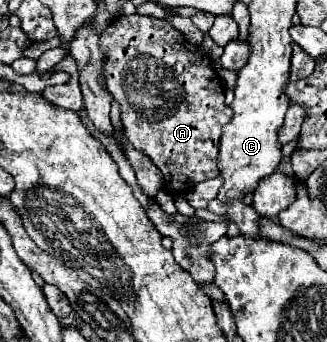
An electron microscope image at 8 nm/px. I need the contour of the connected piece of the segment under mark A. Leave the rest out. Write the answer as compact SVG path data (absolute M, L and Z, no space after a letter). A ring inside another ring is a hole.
M119 16L109 22L107 30L99 36L99 48L105 54L103 74L109 92L121 104L121 120L125 136L135 150L149 156L165 178L169 194L183 194L195 184L219 174L219 138L221 128L231 120L231 108L225 106L225 92L217 80L211 58L201 46L193 46L185 36L165 18L153 16Z

